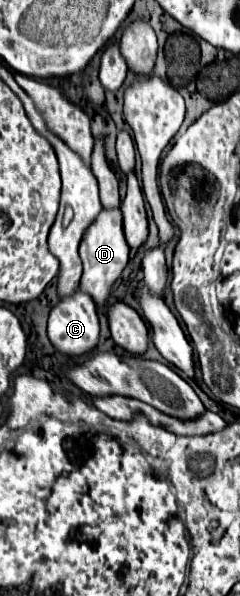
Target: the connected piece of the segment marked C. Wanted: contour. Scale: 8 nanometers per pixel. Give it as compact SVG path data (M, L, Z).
M80 287L52 307L48 337L62 355L88 353L100 335L96 305Z

